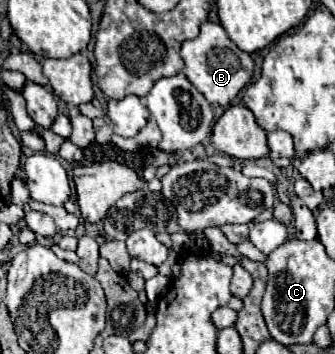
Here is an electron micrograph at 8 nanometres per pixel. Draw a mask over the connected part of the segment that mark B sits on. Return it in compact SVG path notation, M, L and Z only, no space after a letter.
M205 22L201 24L201 32L193 40L185 40L181 46L181 58L183 58L183 73L187 80L211 102L219 106L227 106L243 86L249 84L253 76L253 58L239 50L227 36L221 24L217 22Z

